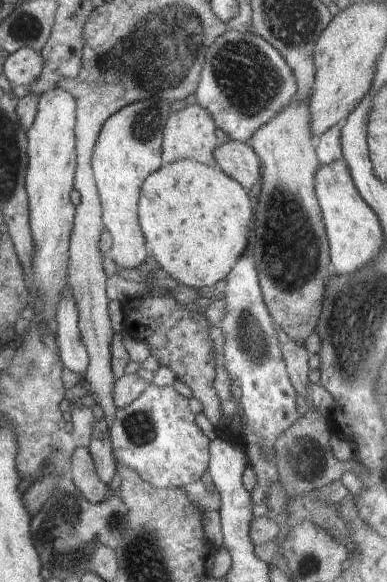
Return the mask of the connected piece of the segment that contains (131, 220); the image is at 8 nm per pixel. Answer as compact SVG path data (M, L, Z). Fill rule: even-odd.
M156 99L126 105L106 120L94 146L92 171L101 199L102 223L112 237L110 257L120 269L143 268L147 259L138 213L140 187L163 163L163 131L171 112L170 105Z

